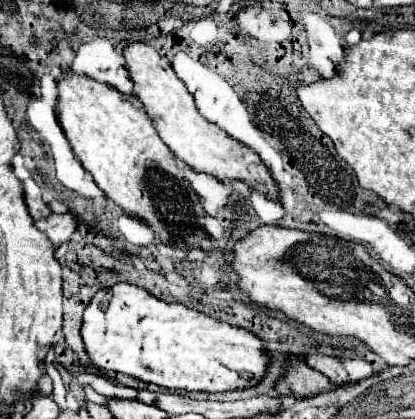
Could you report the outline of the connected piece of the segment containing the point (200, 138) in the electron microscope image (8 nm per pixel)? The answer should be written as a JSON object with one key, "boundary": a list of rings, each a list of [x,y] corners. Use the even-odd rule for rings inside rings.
{"boundary":[[[128,42],[128,46],[124,48],[124,60],[128,66],[128,74],[134,82],[134,94],[144,104],[148,118],[156,126],[158,136],[176,154],[176,158],[218,180],[242,178],[244,182],[248,182],[248,186],[258,188],[266,196],[272,198],[278,196],[278,186],[270,176],[270,172],[264,168],[264,164],[260,162],[260,158],[244,144],[230,138],[222,128],[200,116],[192,94],[188,92],[184,82],[176,76],[176,72],[172,70],[166,58],[162,58],[146,42]],[[168,82],[170,86],[178,86],[178,88],[168,88]]]}

